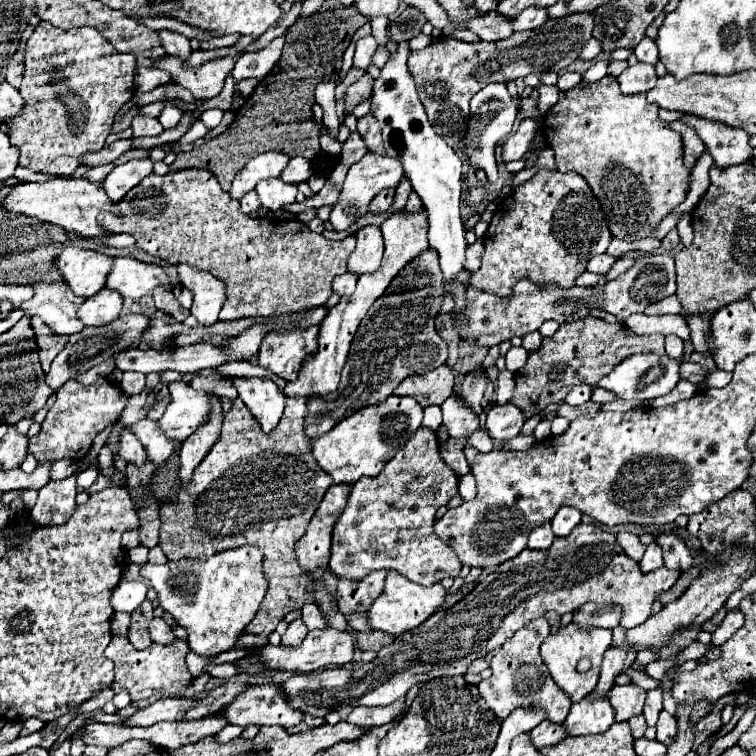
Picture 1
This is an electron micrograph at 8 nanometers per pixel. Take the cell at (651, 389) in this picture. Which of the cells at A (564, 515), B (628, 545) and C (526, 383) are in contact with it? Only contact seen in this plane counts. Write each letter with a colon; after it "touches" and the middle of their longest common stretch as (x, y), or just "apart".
A: apart
B: apart
C: touches (628, 356)

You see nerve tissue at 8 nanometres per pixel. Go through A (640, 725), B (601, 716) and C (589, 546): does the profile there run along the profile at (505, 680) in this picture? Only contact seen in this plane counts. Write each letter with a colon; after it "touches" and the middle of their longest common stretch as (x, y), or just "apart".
A: apart
B: touches (567, 713)
C: touches (519, 629)

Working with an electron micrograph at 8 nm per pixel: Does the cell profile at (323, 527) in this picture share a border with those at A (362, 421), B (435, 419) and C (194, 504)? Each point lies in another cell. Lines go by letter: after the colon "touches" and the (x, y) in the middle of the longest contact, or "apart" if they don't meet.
A: touches (342, 482)
B: apart
C: touches (303, 534)

